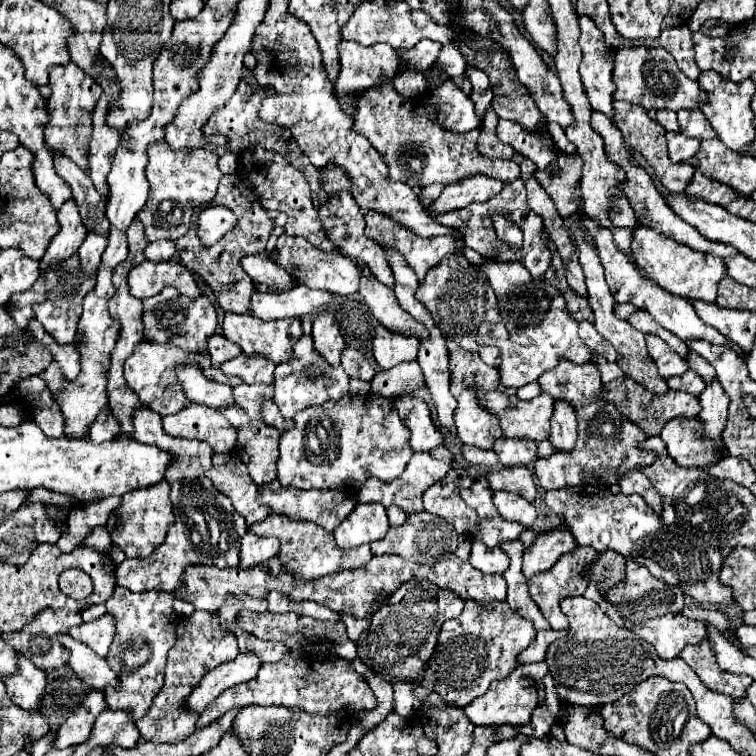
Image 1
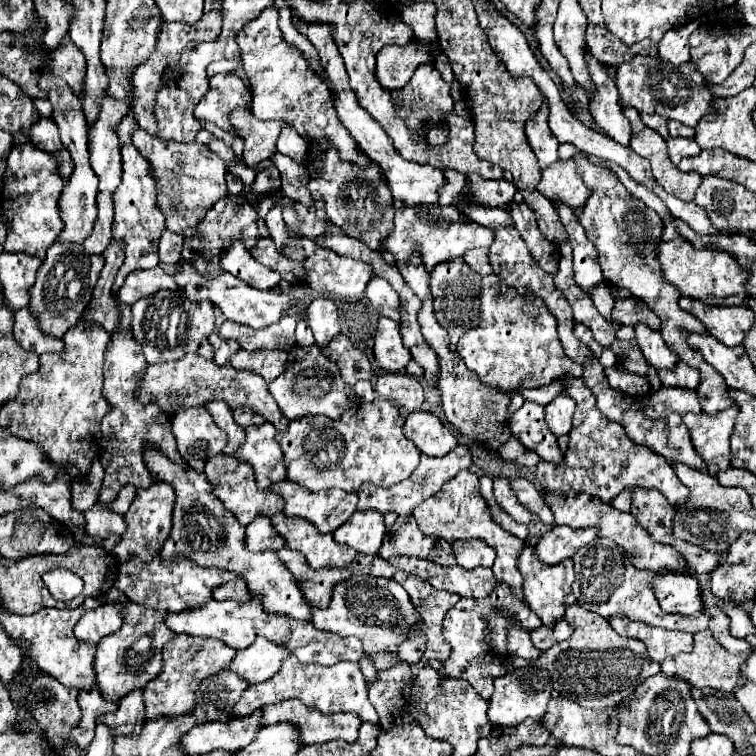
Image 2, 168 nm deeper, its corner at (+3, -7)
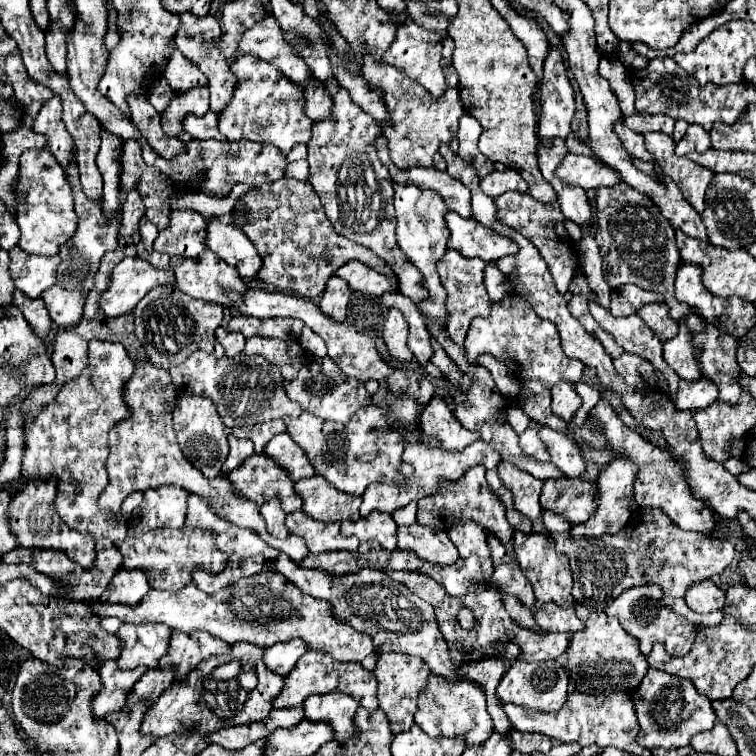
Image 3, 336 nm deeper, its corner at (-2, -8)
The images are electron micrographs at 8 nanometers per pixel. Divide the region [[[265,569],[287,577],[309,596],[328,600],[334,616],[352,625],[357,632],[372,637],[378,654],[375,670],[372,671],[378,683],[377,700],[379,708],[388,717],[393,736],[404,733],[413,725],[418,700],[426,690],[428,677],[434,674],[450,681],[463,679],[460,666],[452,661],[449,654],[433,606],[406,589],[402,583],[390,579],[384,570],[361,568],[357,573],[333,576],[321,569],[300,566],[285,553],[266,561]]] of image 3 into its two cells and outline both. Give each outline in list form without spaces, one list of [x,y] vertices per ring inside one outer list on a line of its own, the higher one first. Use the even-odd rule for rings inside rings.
[[[285,553],[279,554],[272,561],[266,561],[265,569],[287,577],[309,596],[328,600],[334,616],[352,625],[357,632],[372,637],[377,654],[406,653],[425,661],[434,675],[446,677],[450,681],[463,679],[460,676],[460,666],[452,661],[449,654],[433,606],[406,589],[402,583],[390,579],[384,570],[361,568],[357,573],[333,576],[321,569],[300,566]]]
[[[406,653],[378,654],[375,670],[372,671],[377,679],[377,700],[379,708],[383,709],[389,720],[389,730],[393,736],[404,733],[414,723],[415,712],[418,709],[418,700],[426,690],[427,678],[431,677],[432,669],[419,657],[409,656]]]

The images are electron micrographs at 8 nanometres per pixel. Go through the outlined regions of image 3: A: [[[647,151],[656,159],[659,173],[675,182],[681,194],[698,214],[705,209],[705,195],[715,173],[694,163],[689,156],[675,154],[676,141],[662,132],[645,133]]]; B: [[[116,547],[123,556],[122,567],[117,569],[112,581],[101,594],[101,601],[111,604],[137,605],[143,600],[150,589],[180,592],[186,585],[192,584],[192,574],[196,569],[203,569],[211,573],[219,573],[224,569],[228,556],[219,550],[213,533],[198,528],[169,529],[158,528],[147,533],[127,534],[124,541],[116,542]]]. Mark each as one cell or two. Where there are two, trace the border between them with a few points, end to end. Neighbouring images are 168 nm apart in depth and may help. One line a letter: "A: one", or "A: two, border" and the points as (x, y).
A: one
B: two, border (122, 567), (140, 569), (145, 574), (148, 585), (151, 588)

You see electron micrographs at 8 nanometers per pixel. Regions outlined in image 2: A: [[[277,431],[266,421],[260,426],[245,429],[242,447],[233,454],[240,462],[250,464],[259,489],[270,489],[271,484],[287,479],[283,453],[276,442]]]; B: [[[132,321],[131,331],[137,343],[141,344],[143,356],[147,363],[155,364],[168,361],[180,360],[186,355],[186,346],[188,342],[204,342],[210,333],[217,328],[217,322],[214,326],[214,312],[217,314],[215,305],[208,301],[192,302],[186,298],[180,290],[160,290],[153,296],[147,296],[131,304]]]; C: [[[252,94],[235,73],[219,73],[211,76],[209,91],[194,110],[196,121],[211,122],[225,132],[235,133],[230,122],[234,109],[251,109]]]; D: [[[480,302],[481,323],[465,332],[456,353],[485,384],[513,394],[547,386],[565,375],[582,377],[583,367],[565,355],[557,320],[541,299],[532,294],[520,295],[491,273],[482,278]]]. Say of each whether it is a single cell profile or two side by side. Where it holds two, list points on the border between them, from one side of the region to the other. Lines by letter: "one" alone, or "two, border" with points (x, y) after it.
A: one
B: one
C: one
D: one

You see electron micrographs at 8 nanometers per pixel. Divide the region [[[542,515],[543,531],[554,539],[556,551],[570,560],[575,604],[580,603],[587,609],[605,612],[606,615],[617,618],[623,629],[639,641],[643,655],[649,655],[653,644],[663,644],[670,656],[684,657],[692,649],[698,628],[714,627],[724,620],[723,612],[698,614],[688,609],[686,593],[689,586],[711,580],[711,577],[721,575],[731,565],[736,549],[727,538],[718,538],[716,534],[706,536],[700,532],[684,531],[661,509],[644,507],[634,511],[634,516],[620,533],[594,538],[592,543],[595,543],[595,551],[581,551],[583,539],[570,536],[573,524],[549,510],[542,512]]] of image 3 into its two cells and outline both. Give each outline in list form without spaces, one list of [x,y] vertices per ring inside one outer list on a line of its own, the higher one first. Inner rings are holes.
[[[644,507],[634,511],[634,516],[620,533],[594,538],[592,543],[595,543],[595,551],[581,551],[583,539],[570,536],[573,524],[549,510],[542,512],[542,515],[543,531],[554,539],[556,551],[570,560],[575,604],[580,603],[587,609],[604,612],[606,605],[626,589],[634,585],[657,584],[662,589],[666,606],[678,616],[685,617],[696,628],[714,627],[724,620],[723,612],[698,614],[688,609],[686,593],[689,586],[711,580],[711,577],[721,575],[731,565],[736,549],[727,538],[684,531],[661,509]]]
[[[657,584],[634,585],[616,597],[604,610],[606,615],[617,618],[623,629],[639,641],[640,651],[649,655],[653,644],[663,644],[672,657],[684,657],[692,649],[698,628],[678,616],[666,606],[662,589]]]

